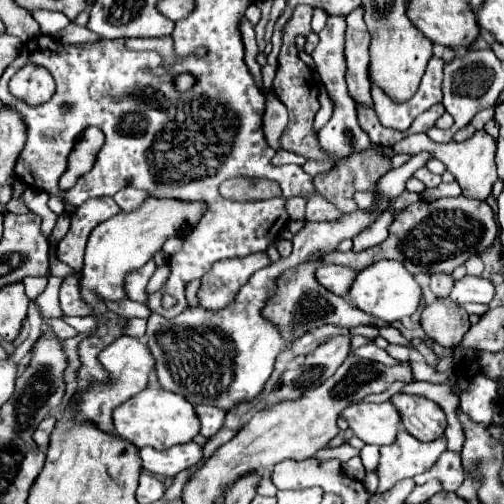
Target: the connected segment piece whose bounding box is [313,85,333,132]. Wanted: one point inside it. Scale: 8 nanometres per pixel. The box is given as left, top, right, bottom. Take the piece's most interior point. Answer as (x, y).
(323, 115)

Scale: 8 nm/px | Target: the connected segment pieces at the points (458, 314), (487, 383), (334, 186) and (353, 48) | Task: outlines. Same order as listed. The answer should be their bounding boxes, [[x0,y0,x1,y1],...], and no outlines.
[[421,297,471,349],[461,375,498,424],[313,147,391,213],[345,9,371,105]]

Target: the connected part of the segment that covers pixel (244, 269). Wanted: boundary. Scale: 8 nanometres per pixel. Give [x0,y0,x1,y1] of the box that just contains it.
[197,251,271,311]

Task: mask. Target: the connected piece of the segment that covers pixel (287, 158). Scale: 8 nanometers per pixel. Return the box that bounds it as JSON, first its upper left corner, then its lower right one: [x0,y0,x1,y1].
[273,149,307,165]

